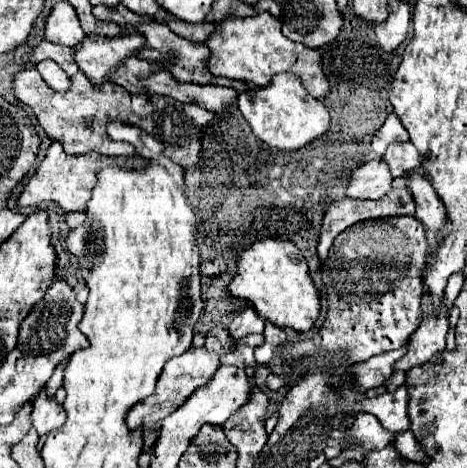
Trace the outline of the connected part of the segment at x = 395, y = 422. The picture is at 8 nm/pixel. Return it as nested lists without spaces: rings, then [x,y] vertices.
[[[401,385],[397,387],[397,391],[383,393],[373,399],[363,399],[351,405],[349,409],[373,413],[385,429],[393,433],[401,433],[401,431],[407,431],[411,425],[411,421],[407,419],[407,399],[409,399],[407,385]]]

